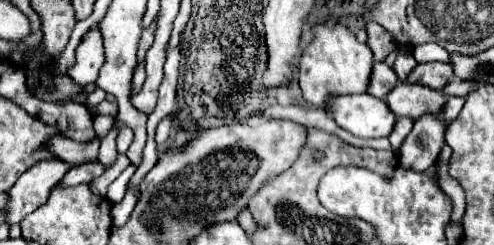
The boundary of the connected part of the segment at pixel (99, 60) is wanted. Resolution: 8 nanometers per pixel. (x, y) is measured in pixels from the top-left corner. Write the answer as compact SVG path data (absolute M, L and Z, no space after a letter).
M92 30L76 48L76 66L68 70L68 76L76 80L76 84L86 86L96 82L98 70L104 64L104 46L100 30Z

